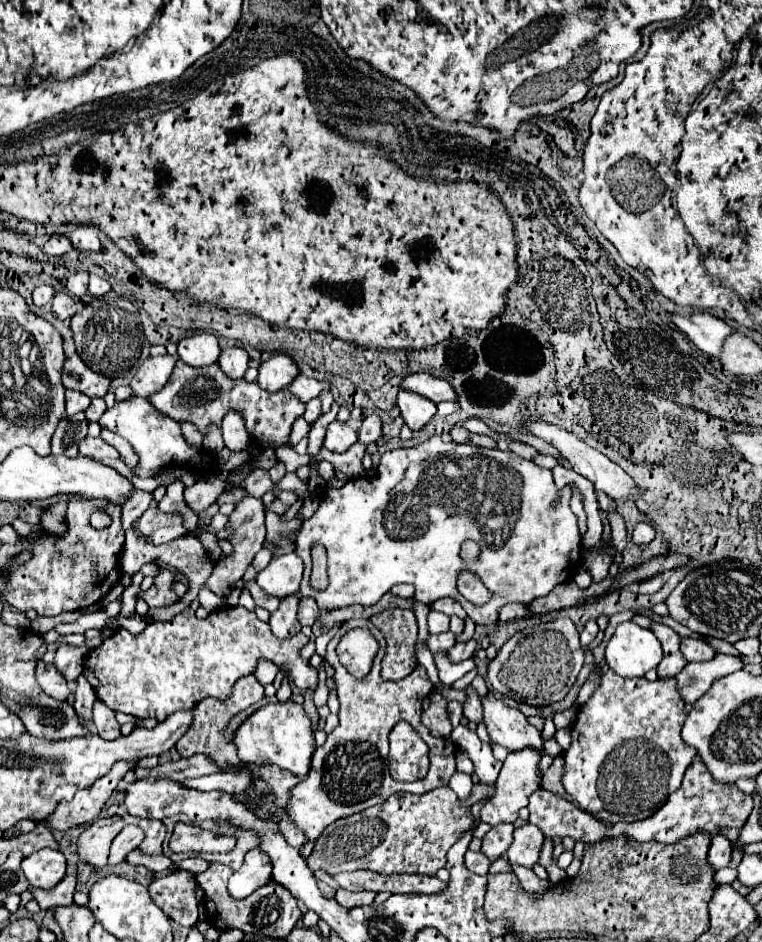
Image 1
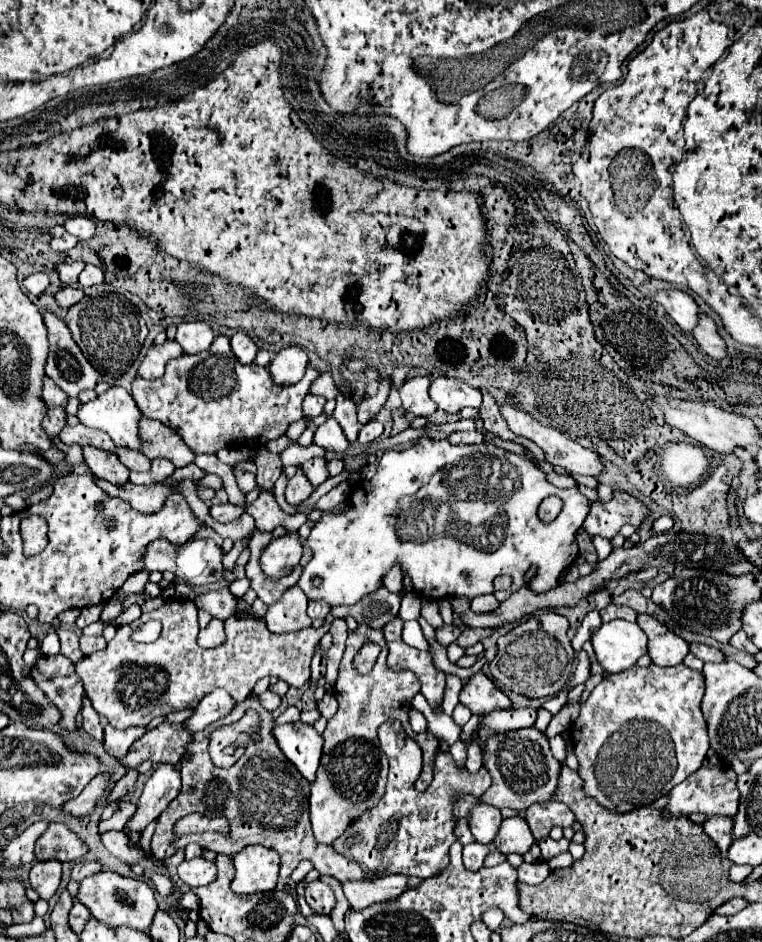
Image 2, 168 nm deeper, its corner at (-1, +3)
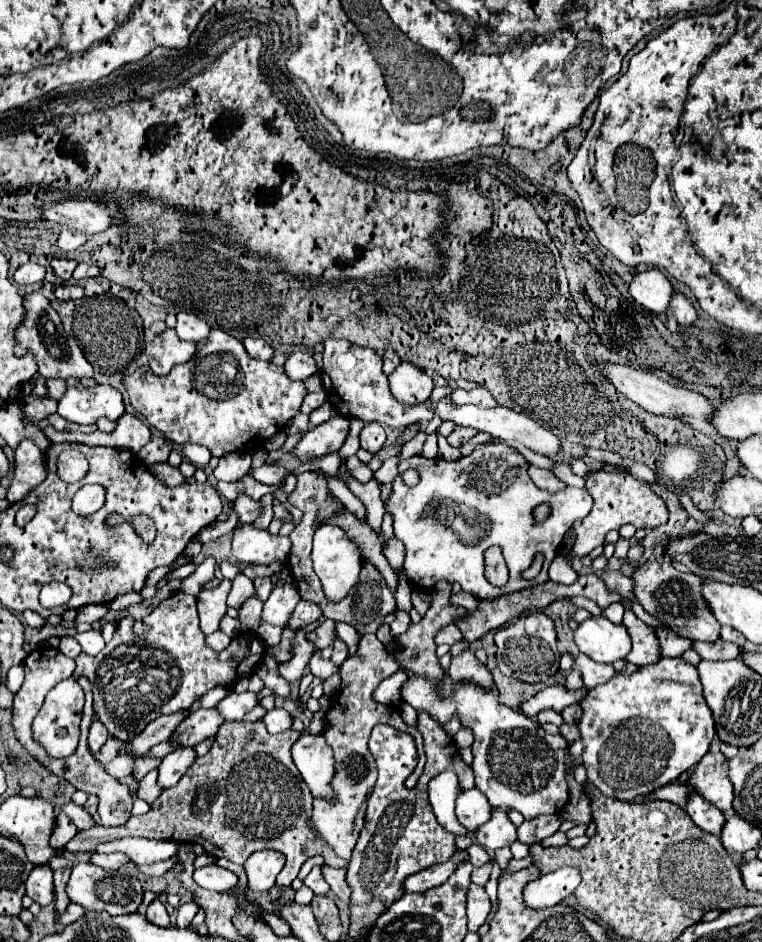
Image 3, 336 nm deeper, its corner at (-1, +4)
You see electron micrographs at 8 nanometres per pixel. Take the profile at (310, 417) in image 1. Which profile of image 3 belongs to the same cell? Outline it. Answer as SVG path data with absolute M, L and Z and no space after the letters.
M317 391L317 393L309 393L305 399L303 399L303 405L301 405L301 413L311 413L315 409L319 409L323 403L327 401L327 395L325 391Z

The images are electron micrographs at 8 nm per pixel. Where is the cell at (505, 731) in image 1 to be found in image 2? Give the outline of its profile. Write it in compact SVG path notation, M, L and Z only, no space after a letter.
M477 672L473 678L469 678L469 682L465 682L459 700L477 716L487 716L491 710L513 708L511 700L483 672Z

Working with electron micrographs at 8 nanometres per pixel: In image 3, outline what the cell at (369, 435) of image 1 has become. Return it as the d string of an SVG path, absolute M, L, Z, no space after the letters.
M369 423L361 429L361 449L369 453L377 453L385 443L385 431L379 423Z

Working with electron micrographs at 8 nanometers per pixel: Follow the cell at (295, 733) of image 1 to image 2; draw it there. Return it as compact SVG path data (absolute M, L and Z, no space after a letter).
M301 720L289 724L275 724L271 734L277 740L277 746L281 748L285 758L295 764L295 768L309 782L313 782L323 748L323 738L317 734L313 724L305 724Z

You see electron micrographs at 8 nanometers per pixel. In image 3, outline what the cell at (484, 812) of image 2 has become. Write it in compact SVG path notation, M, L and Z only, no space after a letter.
M473 787L457 795L455 815L469 833L475 833L475 827L487 823L487 819L491 817L491 805L487 803L487 797Z

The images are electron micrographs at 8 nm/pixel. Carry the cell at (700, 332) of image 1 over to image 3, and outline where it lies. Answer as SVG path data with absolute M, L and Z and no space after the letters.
M657 269L639 271L633 275L633 281L629 283L629 293L635 299L635 303L655 313L667 309L667 303L671 301L671 291L671 283Z

